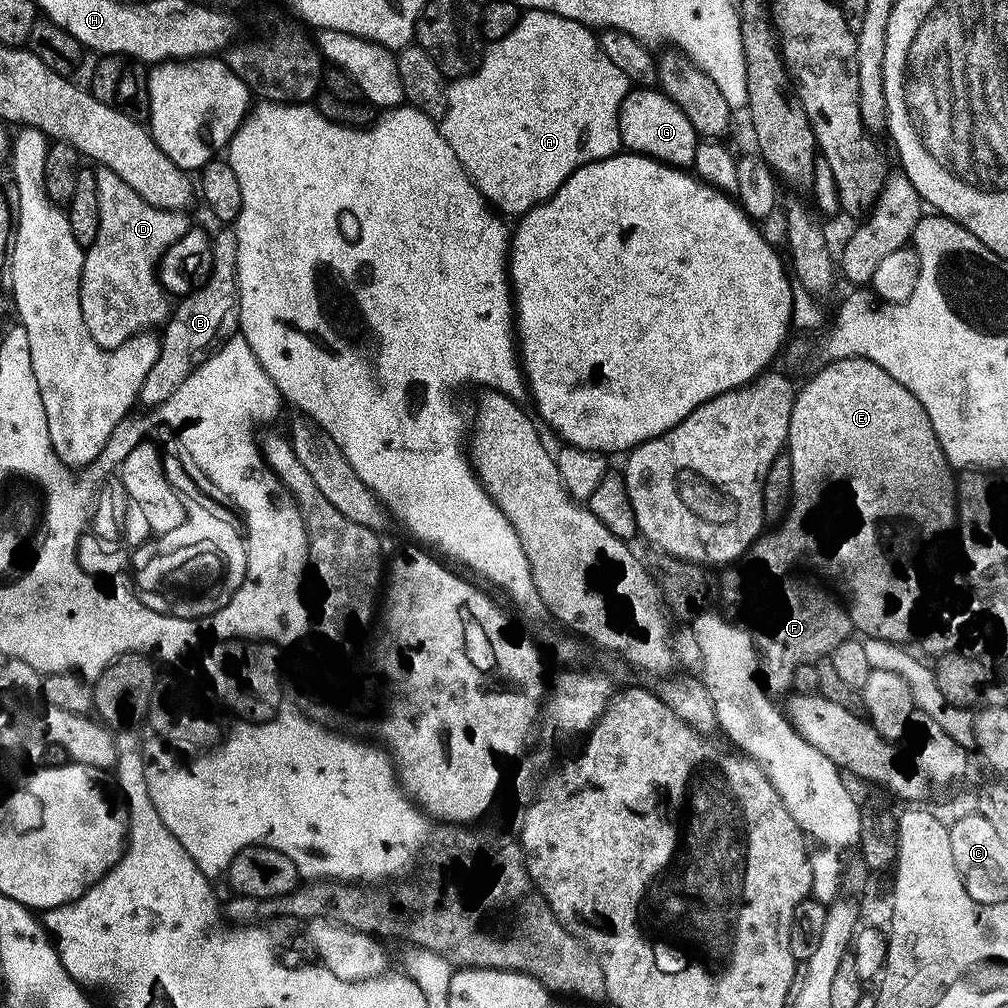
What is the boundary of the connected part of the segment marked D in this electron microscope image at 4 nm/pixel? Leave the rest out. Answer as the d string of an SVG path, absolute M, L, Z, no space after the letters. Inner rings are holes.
M97 167L95 174L98 182L98 238L94 238L84 254L80 305L82 322L90 338L94 338L99 348L111 350L125 344L134 334L132 300L140 304L155 302L156 269L162 254L188 232L190 221L184 212L150 206L150 202L134 194L114 170Z

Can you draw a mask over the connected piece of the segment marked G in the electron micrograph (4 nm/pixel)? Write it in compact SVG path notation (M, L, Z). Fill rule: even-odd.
M633 87L620 107L620 143L629 153L649 156L673 166L691 165L698 137L690 118L678 110L678 106L665 92L655 87Z

